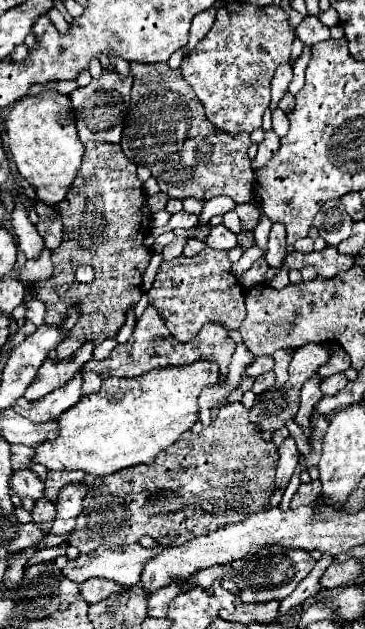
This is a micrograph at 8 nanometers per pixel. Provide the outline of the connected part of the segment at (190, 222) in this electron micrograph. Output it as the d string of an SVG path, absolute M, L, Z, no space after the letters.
M180 211L176 215L172 215L172 219L168 221L168 225L160 227L160 229L154 229L154 237L158 237L160 233L166 233L170 229L176 229L176 227L184 227L184 229L190 229L190 227L196 227L198 223L198 217L196 215L190 215L186 211Z

